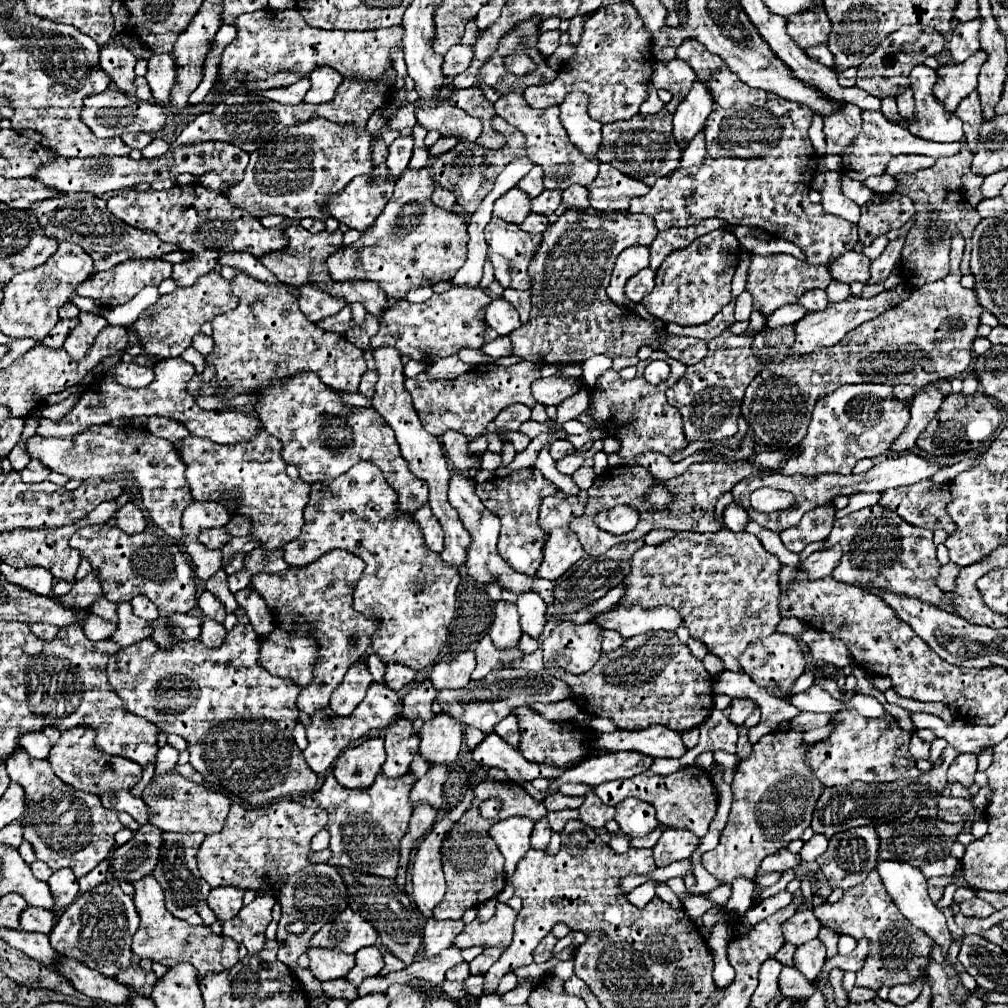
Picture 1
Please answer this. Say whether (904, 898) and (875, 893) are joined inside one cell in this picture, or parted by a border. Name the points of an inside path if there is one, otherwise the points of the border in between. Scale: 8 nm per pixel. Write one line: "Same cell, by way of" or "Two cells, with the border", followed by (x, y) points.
Two cells, with the border (876, 869), (888, 895), (891, 896), (893, 902), (897, 905), (898, 911), (901, 911), (901, 914), (907, 920), (910, 920), (913, 926), (925, 932)

